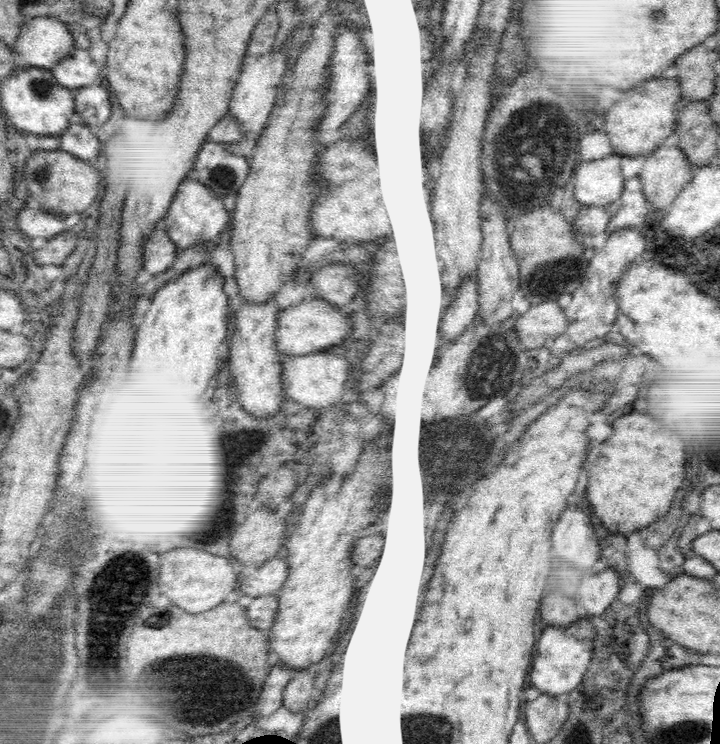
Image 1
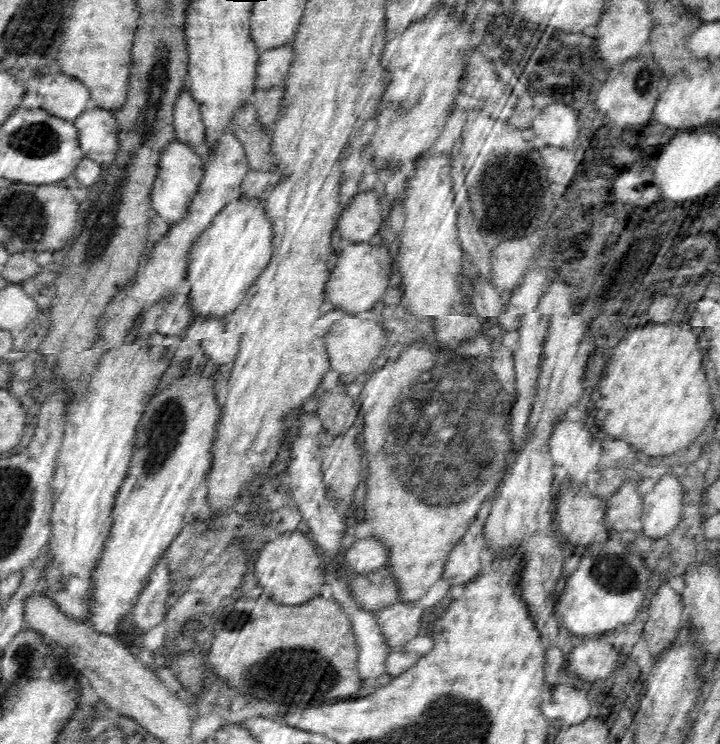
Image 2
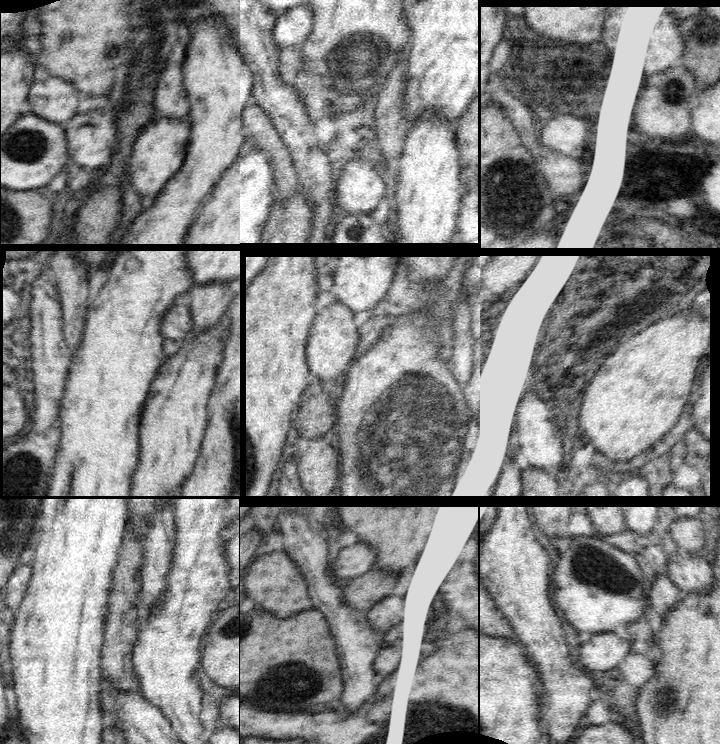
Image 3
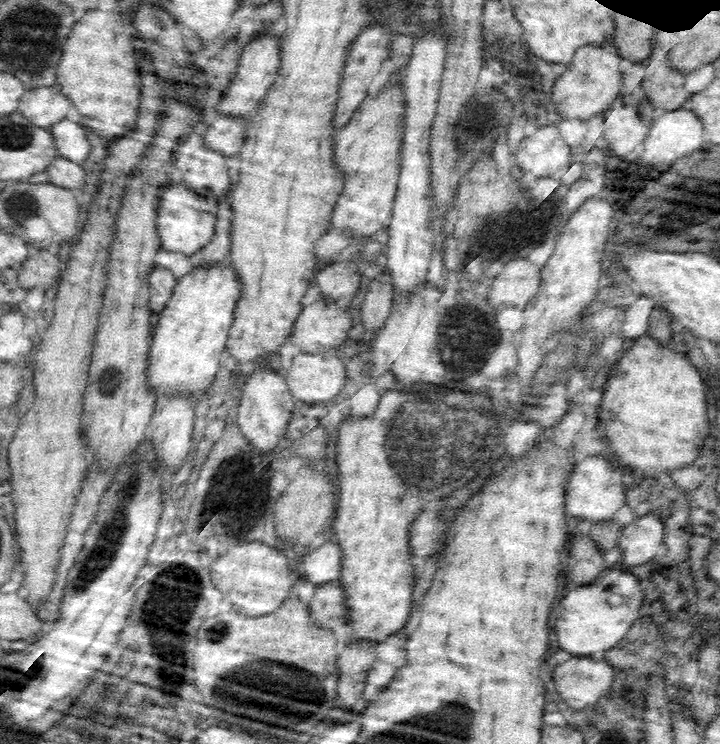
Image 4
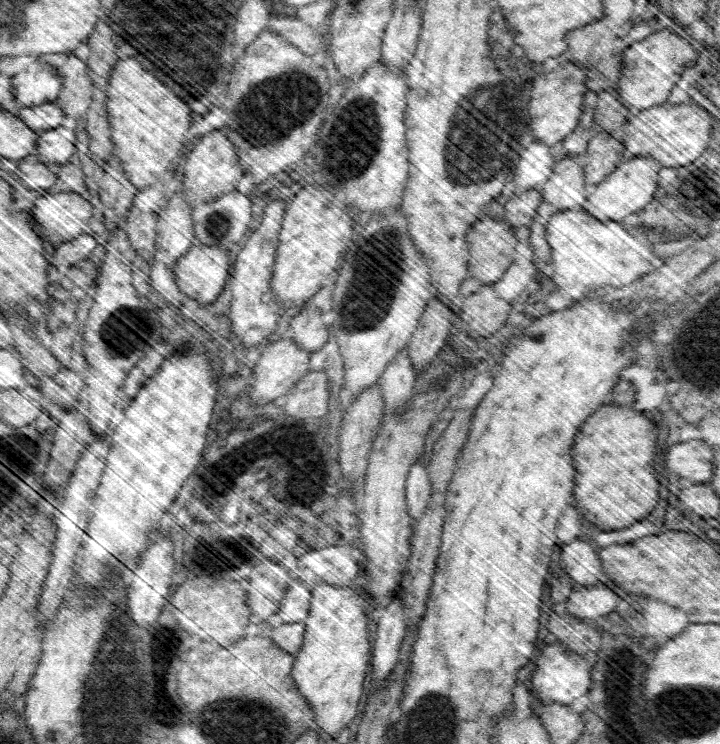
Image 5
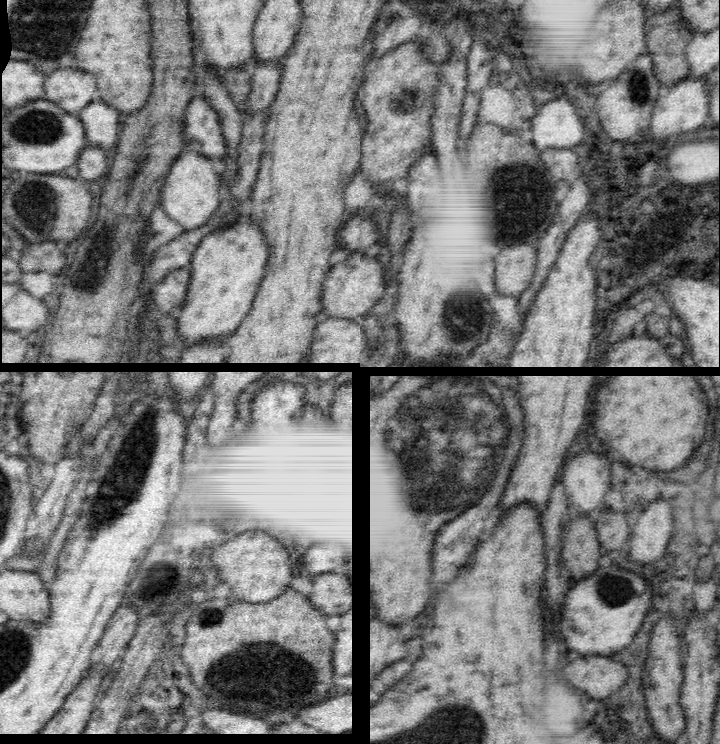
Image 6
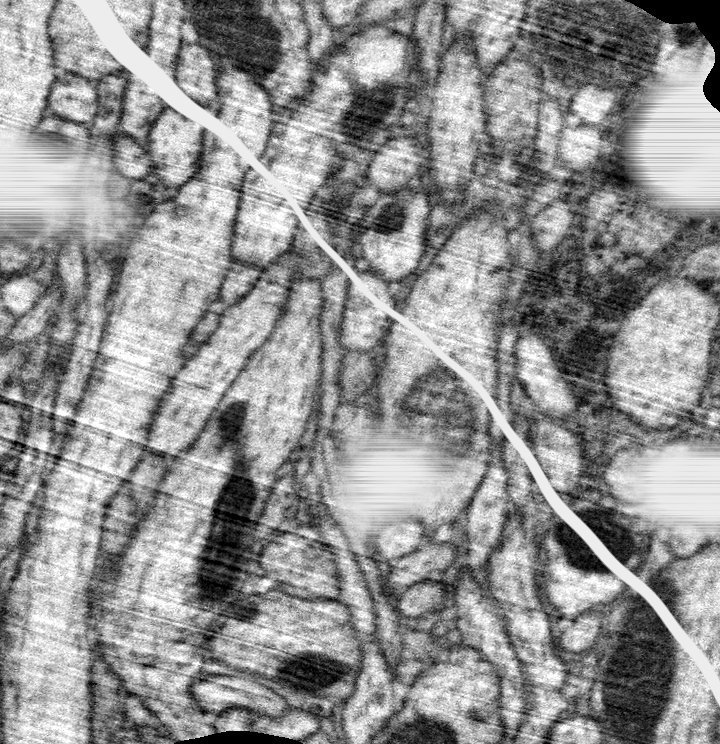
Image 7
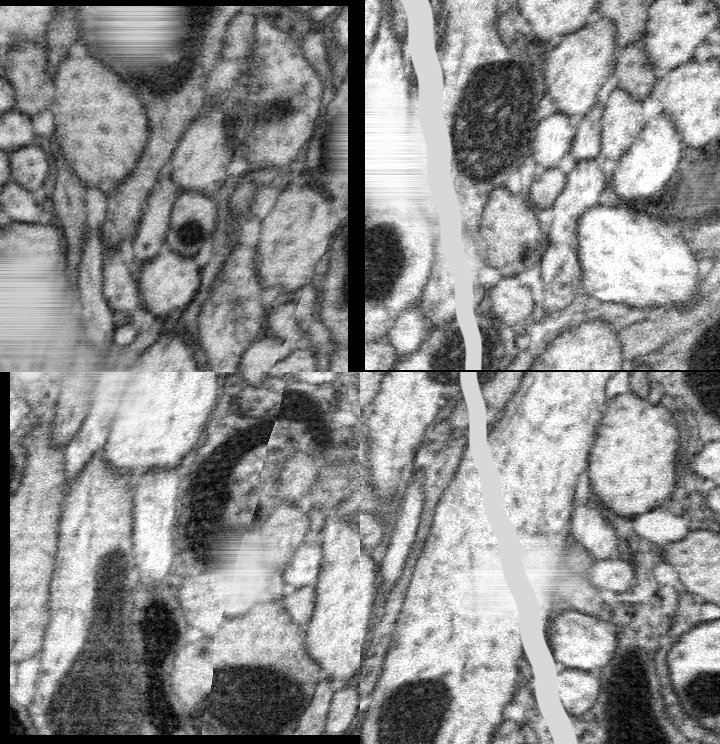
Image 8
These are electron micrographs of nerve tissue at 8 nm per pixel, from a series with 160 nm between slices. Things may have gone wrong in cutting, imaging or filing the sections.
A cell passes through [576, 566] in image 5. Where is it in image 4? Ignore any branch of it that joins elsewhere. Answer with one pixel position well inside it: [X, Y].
[595, 492]

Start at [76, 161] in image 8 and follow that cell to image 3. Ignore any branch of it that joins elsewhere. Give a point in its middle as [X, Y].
[86, 38]

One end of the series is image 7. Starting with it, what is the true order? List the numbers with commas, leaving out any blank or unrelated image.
7, 3, 2, 6, 4, 1, 8, 5

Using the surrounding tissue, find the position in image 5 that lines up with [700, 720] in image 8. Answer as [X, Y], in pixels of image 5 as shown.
[688, 732]

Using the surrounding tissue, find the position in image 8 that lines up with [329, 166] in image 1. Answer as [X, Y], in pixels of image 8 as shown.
[300, 186]

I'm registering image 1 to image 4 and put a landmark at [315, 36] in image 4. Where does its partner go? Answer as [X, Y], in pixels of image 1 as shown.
[334, 30]

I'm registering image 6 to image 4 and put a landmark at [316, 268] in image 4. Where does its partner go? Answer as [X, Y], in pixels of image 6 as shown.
[329, 243]

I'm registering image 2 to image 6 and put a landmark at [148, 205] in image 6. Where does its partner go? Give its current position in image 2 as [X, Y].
[137, 215]

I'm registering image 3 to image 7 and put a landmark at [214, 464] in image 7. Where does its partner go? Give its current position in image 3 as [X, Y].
[216, 465]

